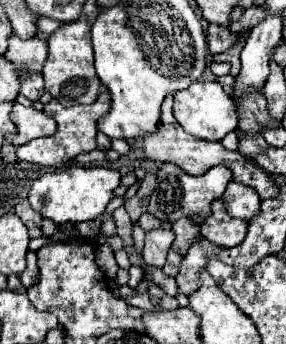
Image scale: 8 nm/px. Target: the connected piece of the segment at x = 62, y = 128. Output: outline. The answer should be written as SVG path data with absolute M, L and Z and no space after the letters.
M101 90L99 98L91 104L91 106L71 106L71 108L63 108L59 106L59 102L53 98L51 102L45 104L43 112L47 116L51 116L57 122L57 132L49 138L35 138L23 146L17 148L17 156L19 160L25 162L33 162L33 164L43 164L43 166L63 166L65 162L73 160L75 156L83 154L83 152L91 152L97 148L95 142L95 134L97 134L97 120L99 116L105 116L109 108L109 92Z

